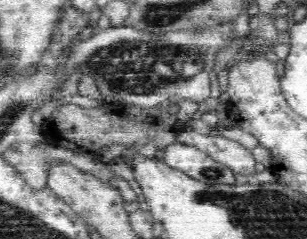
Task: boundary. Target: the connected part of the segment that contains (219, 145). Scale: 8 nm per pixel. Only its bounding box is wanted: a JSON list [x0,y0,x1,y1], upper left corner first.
[180,130,256,178]

